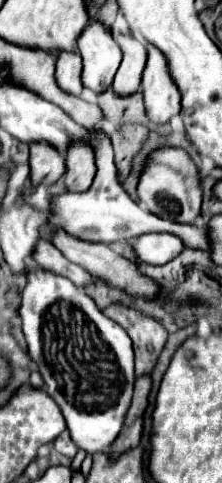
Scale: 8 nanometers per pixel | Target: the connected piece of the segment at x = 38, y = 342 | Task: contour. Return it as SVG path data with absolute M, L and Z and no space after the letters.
M31 267L23 289L21 319L27 351L37 363L45 391L61 407L67 429L77 447L107 453L121 433L125 411L133 397L131 339L113 319L105 317L95 301L63 275Z

